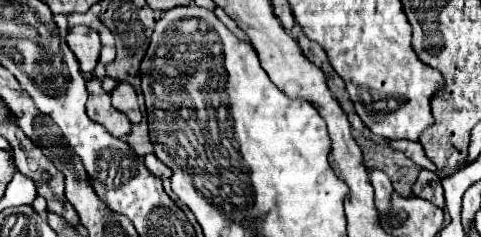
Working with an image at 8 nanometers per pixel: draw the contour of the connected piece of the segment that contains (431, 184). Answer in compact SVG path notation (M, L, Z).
M421 170L415 186L413 186L413 196L417 198L425 198L429 202L433 202L437 208L445 206L445 198L443 198L443 186L441 186L441 178L433 172Z

